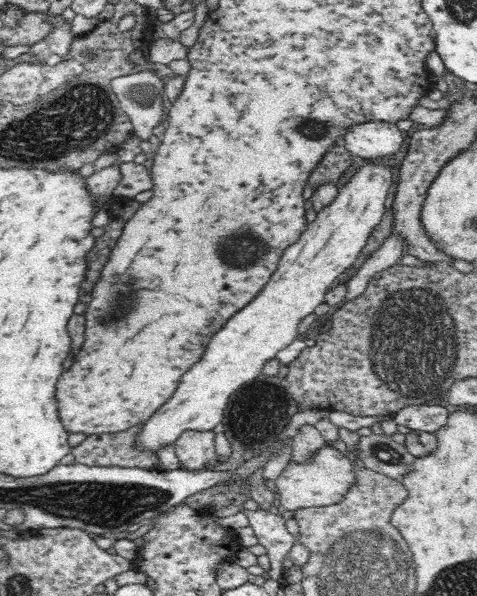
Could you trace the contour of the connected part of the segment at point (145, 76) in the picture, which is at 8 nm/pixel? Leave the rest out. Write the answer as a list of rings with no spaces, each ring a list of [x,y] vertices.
[[[145,70],[141,73],[116,77],[111,81],[110,86],[118,97],[122,110],[130,116],[135,134],[143,141],[152,137],[152,129],[162,121],[163,99],[165,98],[165,86],[162,80],[152,70]]]

